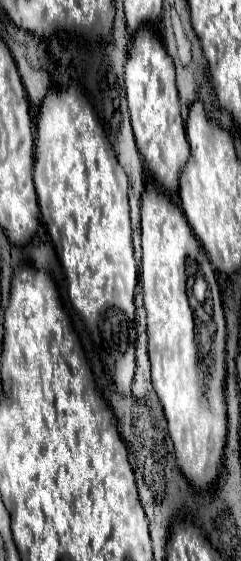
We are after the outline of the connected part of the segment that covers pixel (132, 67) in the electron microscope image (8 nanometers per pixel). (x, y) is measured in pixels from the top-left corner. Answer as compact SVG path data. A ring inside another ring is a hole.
M140 28L132 38L132 50L124 68L128 110L136 146L144 158L144 164L152 172L158 186L168 194L178 190L180 172L190 156L174 80L174 64L166 48L148 28Z

